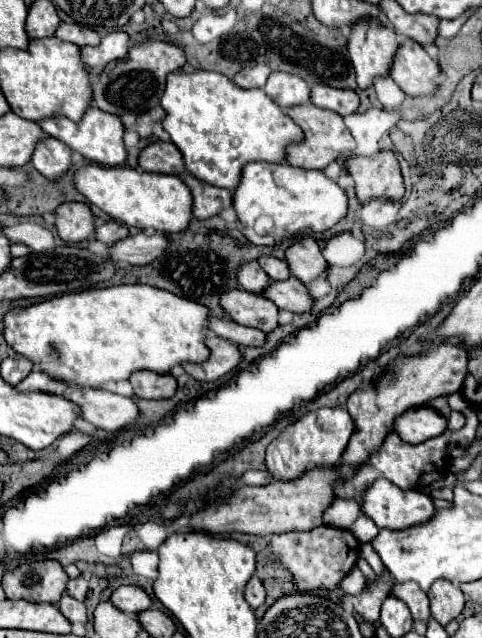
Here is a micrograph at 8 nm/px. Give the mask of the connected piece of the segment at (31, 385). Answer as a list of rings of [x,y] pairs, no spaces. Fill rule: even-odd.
[[[33,369],[27,379],[23,379],[17,389],[19,391],[43,391],[43,393],[55,393],[55,395],[63,395],[71,385],[67,381],[59,381],[49,377],[45,371],[41,369]]]

